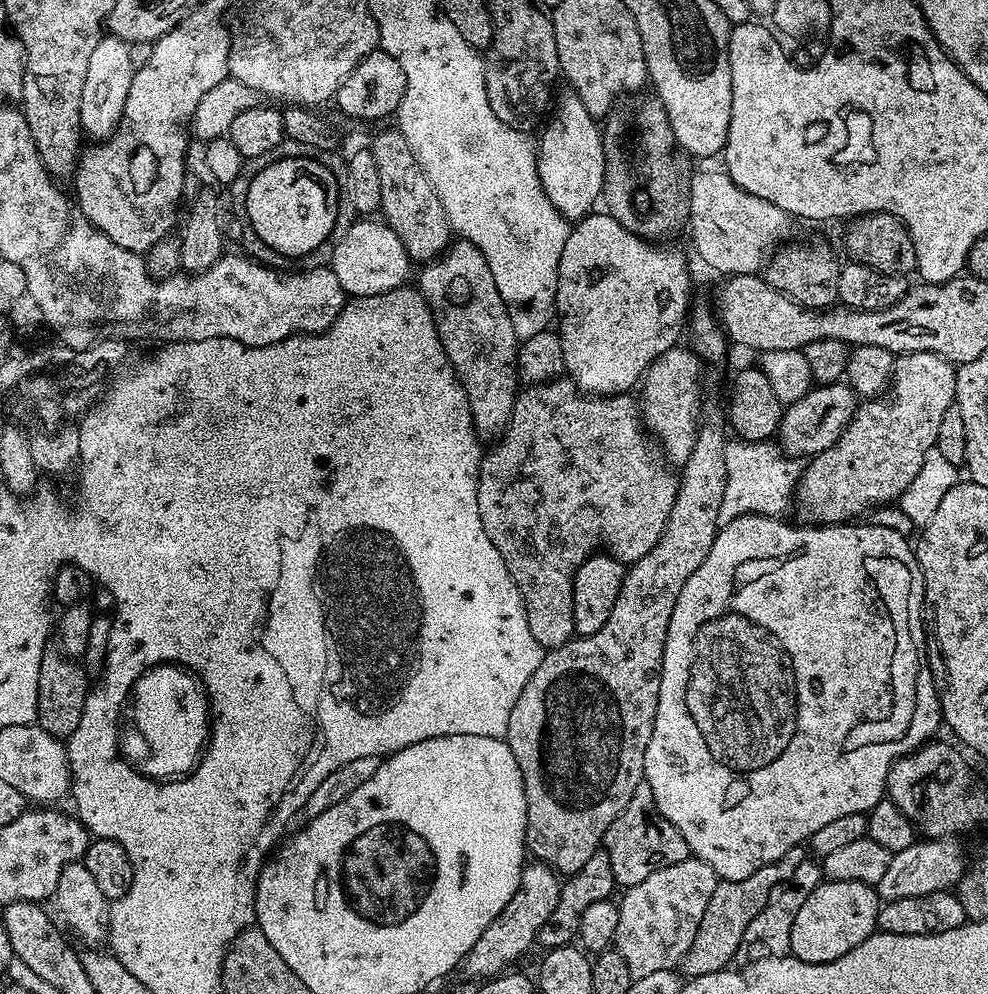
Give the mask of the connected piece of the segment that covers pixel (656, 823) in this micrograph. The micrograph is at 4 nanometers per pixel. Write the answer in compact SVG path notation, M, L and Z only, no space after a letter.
M646 783L634 790L630 802L626 802L626 810L622 810L622 814L614 818L610 830L606 830L602 851L610 854L614 878L624 890L638 886L638 882L646 882L646 878L650 878L654 870L674 866L690 856L686 838L682 838L678 829L664 817L662 810L658 810L658 802L654 802L654 794Z

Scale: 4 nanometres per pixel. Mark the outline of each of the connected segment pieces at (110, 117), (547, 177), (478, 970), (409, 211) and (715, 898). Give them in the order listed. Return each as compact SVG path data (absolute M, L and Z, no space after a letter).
M111 34L101 35L98 46L94 46L82 85L80 126L89 141L103 142L116 132L136 69L130 62L129 44L125 40Z
M568 90L565 93L557 106L555 103L552 112L554 118L549 122L542 136L540 134L537 145L536 170L542 182L543 190L555 208L565 218L577 220L591 213L591 210L595 207L594 202L597 203L603 193L605 176L604 141L599 125L595 117L592 117L589 111L586 110L585 103L578 98L575 92Z
M532 862L525 867L520 876L518 890L514 890L514 898L506 902L502 914L482 930L482 938L474 942L474 946L464 956L462 972L468 976L480 976L479 978L491 978L500 975L501 972L511 969L512 964L531 944L537 943L542 922L550 918L554 906L558 906L558 894L560 893L561 877L548 865Z
M391 127L370 141L374 163L378 165L378 179L382 185L380 212L383 223L392 228L398 238L402 238L402 246L408 251L409 257L420 262L447 249L450 243L448 219L442 210L442 202L438 202L438 194L434 194L434 186L430 186L426 174L419 168L418 158L414 158L414 150L410 150L410 142L406 142L399 127Z
M797 846L786 850L782 858L778 858L773 864L764 864L762 870L754 870L750 878L741 880L720 880L717 883L714 894L710 894L710 902L706 906L706 914L702 914L702 922L698 926L698 934L694 934L694 942L690 950L680 959L678 968L685 977L715 976L723 973L724 968L741 951L746 934L746 926L762 914L768 899L773 892L791 880L792 875L802 866L806 859L803 847Z

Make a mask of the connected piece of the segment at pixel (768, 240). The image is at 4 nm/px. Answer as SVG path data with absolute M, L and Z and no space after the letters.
M727 171L699 172L693 175L688 185L688 223L687 231L692 231L692 244L696 252L716 272L724 272L729 276L755 276L763 269L770 253L781 247L782 242L789 239L792 232L793 217L786 210L774 206L757 196L751 196L742 190L731 178Z

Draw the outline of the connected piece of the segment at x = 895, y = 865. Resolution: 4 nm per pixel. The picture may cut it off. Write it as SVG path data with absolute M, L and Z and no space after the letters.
M924 838L895 853L878 886L881 901L918 898L922 894L955 889L966 871L964 848L960 842L956 838Z

